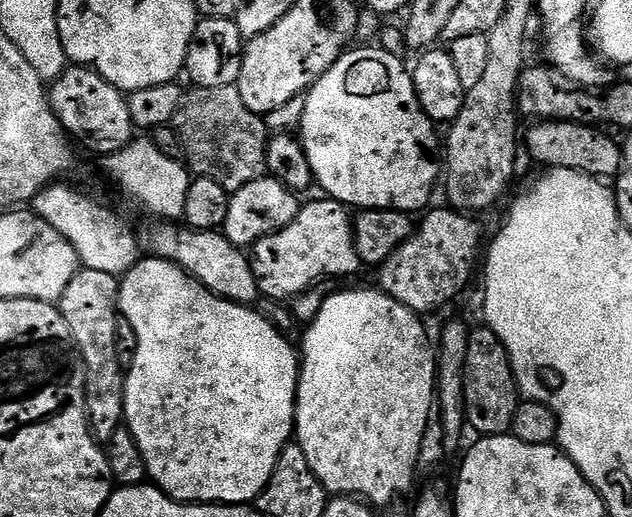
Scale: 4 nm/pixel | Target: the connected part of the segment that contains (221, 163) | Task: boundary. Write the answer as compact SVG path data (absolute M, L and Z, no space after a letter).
M239 87L214 88L203 93L204 97L193 106L183 117L184 120L184 144L192 148L192 156L196 161L190 164L191 171L197 177L205 176L218 186L225 188L229 194L242 190L255 180L265 179L268 172L268 145L270 143L270 129L265 117L259 116L257 112L252 112L246 102L242 102L242 94Z

